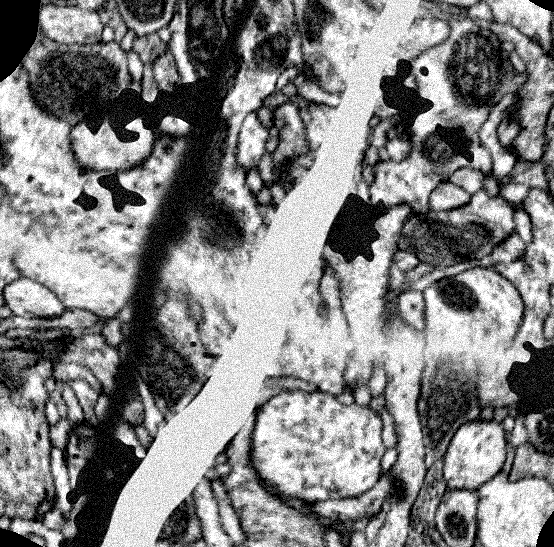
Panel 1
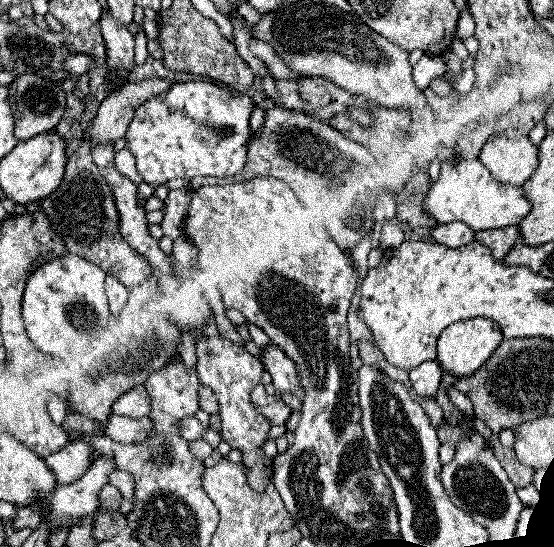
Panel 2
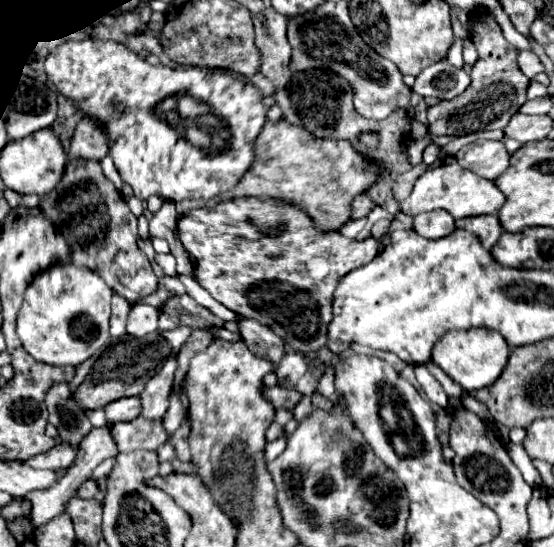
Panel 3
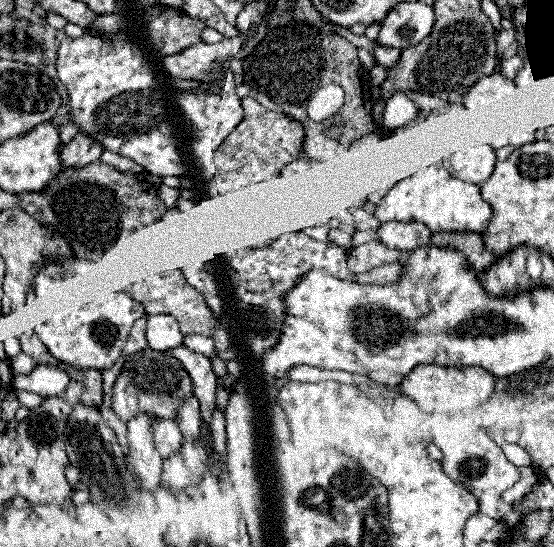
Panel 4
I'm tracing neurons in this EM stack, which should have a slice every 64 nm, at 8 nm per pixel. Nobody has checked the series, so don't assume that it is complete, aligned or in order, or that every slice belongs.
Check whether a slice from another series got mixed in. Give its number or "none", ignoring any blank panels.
none

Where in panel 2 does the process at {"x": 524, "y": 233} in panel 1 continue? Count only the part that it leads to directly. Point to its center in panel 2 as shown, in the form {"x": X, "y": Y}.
{"x": 57, "y": 410}

